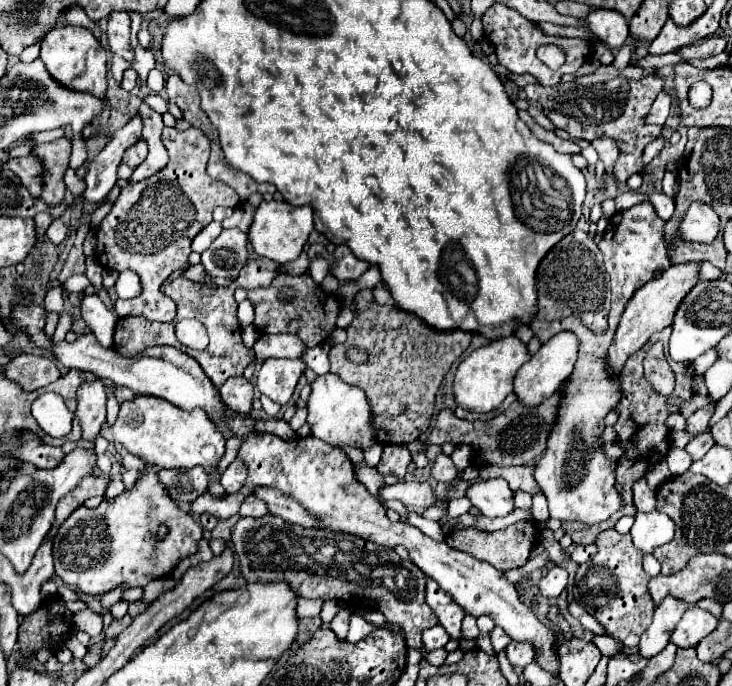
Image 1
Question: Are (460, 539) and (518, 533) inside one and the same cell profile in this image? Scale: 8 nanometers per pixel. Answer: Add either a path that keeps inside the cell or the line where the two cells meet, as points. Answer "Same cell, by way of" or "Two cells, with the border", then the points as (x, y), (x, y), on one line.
Same cell, by way of (490, 547)

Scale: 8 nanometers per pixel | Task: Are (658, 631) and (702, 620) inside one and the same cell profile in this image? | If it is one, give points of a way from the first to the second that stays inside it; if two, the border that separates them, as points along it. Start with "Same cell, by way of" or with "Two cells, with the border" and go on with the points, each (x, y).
Two cells, with the border (671, 642), (670, 639), (674, 629), (676, 629), (687, 608), (691, 606)

